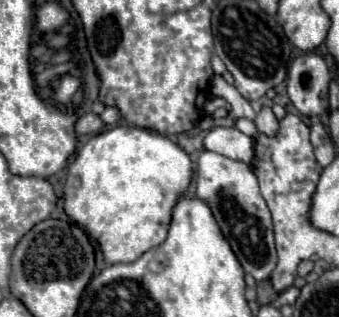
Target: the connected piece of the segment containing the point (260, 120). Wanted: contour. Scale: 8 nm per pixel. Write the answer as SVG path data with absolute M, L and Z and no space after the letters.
M262 109L258 115L256 115L256 127L260 133L268 135L268 137L274 137L278 133L278 119L274 117L272 109Z

